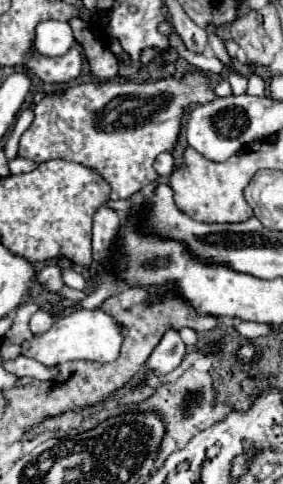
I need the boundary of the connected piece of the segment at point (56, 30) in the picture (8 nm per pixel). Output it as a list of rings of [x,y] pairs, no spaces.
[[[42,21],[36,27],[32,51],[44,57],[60,57],[72,47],[72,29],[66,21]]]

